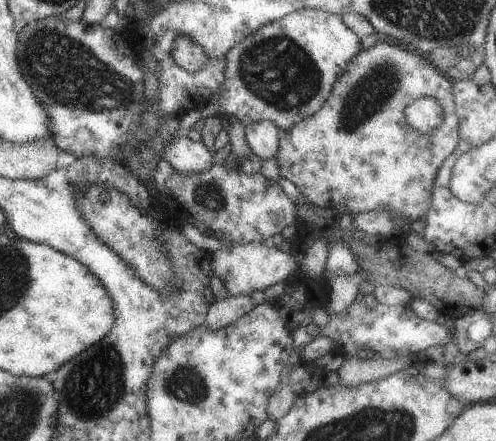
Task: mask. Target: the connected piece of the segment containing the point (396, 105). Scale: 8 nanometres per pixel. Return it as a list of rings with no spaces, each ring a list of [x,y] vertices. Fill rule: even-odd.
[[[379,38],[369,50],[362,49],[348,63],[331,88],[328,100],[311,117],[288,130],[279,131],[275,158],[280,176],[293,182],[300,194],[319,207],[343,206],[346,211],[354,212],[386,208],[392,216],[398,213],[410,222],[424,220],[431,207],[434,177],[459,143],[453,81],[430,64],[427,56],[408,52],[394,44],[384,44],[382,40]],[[424,95],[436,99],[443,108],[442,122],[427,135],[406,126],[405,121],[406,105]]]

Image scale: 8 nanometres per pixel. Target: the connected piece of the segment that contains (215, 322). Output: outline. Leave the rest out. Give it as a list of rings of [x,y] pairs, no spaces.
[[[230,295],[220,302],[214,301],[209,306],[203,326],[213,331],[226,328],[256,305],[249,295]]]

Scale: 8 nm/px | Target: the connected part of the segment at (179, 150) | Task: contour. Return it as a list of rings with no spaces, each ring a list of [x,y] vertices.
[[[187,136],[172,137],[163,148],[162,158],[178,173],[202,172],[212,164],[214,152]]]

